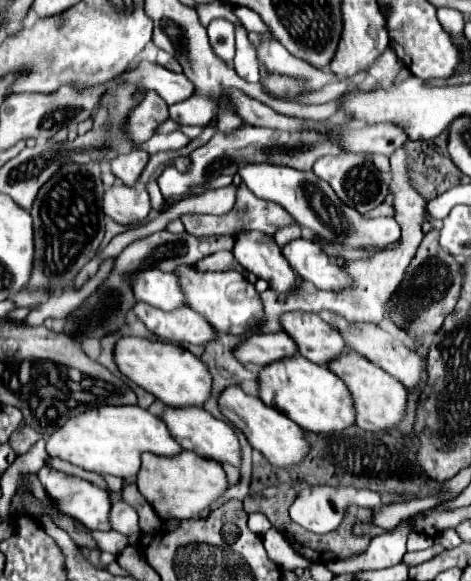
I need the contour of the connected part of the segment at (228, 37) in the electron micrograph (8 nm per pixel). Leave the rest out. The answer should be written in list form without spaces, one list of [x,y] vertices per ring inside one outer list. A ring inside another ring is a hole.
[[[212,20],[208,26],[208,38],[214,52],[230,64],[234,58],[234,24],[228,20]]]

